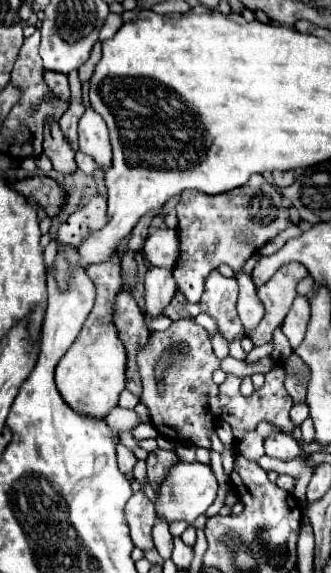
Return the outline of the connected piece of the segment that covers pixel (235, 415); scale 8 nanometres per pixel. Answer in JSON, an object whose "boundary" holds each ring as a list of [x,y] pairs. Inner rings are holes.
{"boundary":[[[276,361],[274,369],[266,373],[264,385],[258,391],[254,391],[250,397],[242,397],[240,395],[240,381],[238,381],[238,377],[232,375],[232,373],[226,375],[226,381],[220,385],[222,421],[230,423],[236,439],[242,439],[246,433],[254,431],[260,421],[268,421],[268,423],[276,425],[278,429],[282,429],[284,433],[292,433],[296,429],[296,425],[290,419],[290,409],[292,409],[294,401],[292,401],[292,397],[288,395],[286,387],[284,387],[284,377],[286,377],[284,365],[282,365],[282,361]]]}

